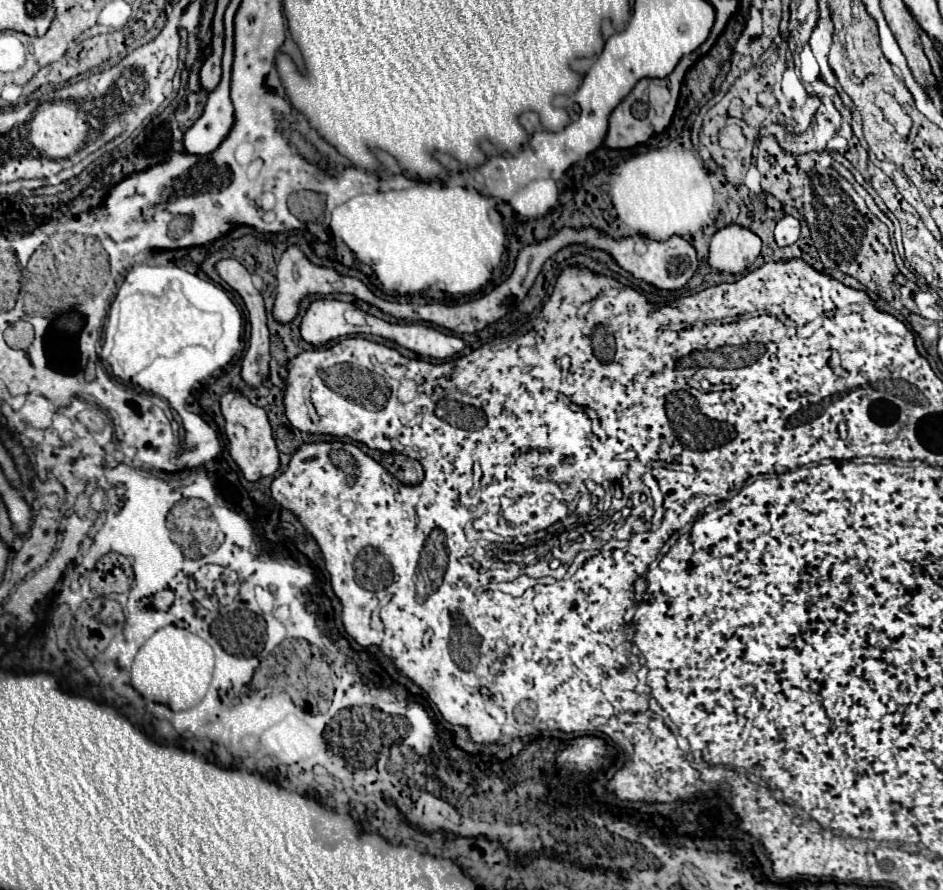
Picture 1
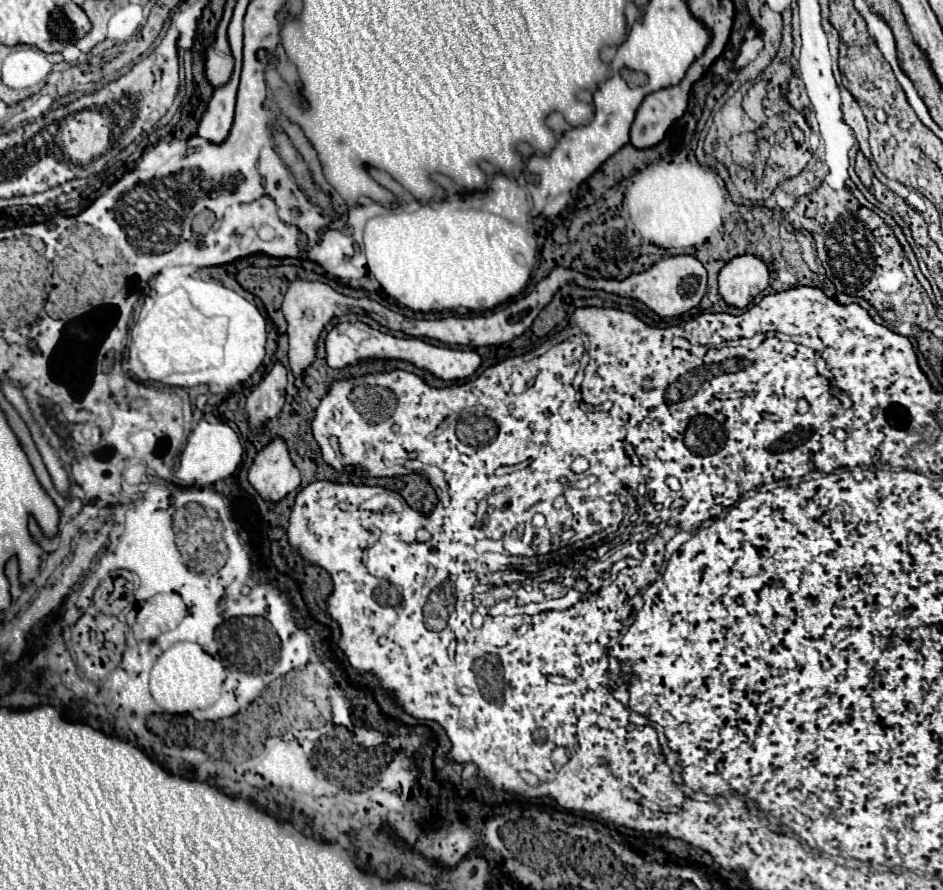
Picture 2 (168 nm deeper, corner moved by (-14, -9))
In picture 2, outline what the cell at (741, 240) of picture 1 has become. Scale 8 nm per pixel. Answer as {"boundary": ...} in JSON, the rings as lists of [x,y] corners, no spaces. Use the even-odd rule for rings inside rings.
{"boundary":[[[755,254],[731,258],[719,272],[721,298],[737,308],[745,308],[769,286],[769,268]]]}

